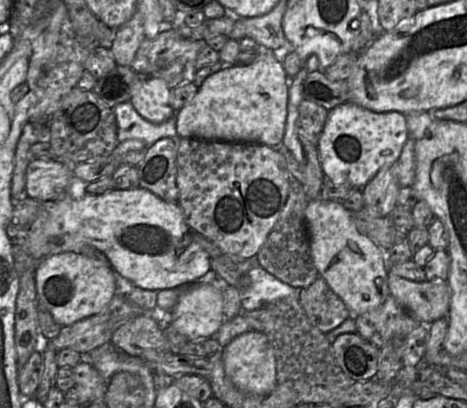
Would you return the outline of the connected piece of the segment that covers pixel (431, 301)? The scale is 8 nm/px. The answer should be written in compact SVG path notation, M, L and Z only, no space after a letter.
M380 248L384 264L388 270L388 285L391 295L415 319L432 323L447 318L451 289L447 280L416 282L405 279L391 271L388 252Z

